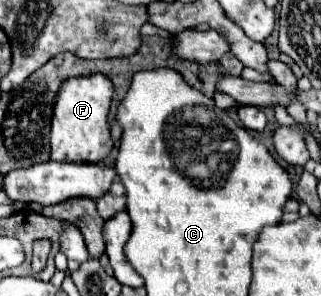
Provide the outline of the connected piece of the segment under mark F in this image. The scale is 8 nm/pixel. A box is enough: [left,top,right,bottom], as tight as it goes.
[50,73,112,163]

